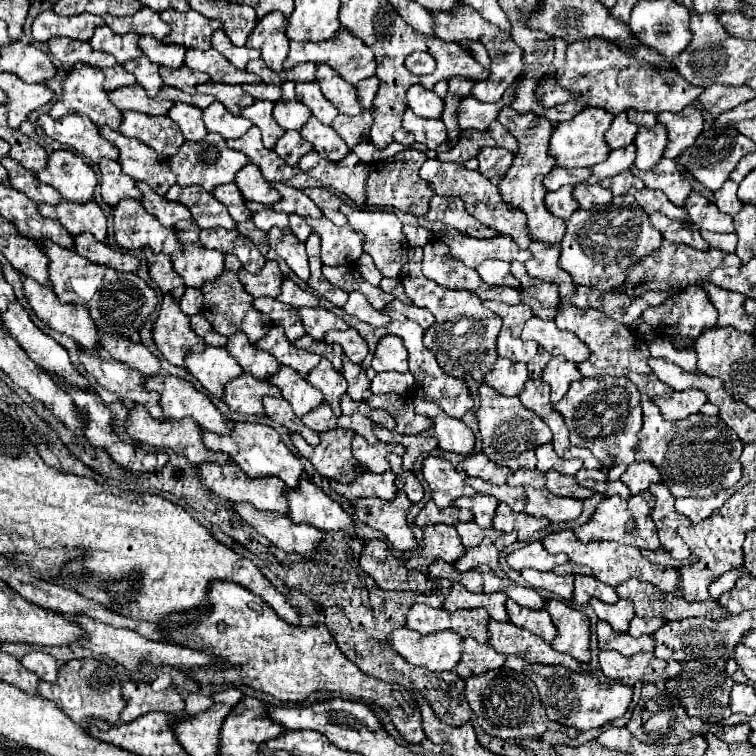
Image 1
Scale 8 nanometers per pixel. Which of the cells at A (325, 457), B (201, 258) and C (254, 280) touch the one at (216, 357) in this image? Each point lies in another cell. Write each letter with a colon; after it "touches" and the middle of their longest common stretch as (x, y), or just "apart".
A: apart
B: apart
C: apart

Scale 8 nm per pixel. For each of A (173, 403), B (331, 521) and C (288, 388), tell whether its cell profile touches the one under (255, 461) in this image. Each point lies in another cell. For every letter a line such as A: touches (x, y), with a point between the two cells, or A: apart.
A: touches (220, 434)
B: touches (298, 484)
C: apart

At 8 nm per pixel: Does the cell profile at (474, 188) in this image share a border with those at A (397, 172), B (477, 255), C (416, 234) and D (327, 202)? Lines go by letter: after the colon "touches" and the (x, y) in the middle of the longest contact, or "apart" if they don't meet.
A: touches (423, 179)
B: touches (513, 240)
C: apart
D: apart

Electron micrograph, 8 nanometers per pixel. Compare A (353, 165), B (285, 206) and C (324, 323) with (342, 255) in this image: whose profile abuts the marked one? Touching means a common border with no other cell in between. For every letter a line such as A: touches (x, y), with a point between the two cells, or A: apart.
A: apart
B: touches (314, 218)
C: apart

